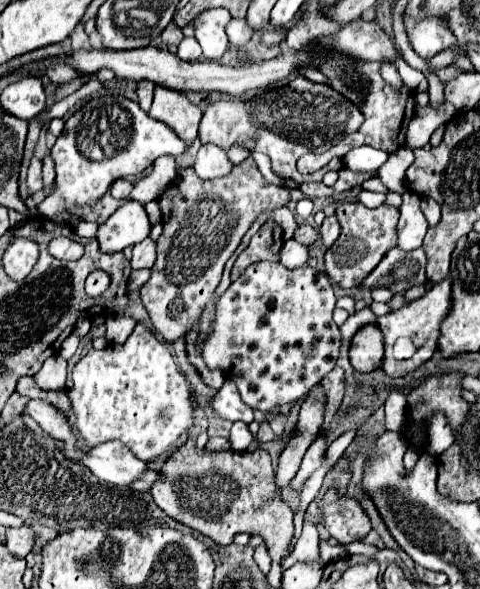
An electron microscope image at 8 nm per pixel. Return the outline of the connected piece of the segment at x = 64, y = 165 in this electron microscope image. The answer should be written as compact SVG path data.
M122 96L90 98L68 118L64 134L50 150L56 162L56 182L52 194L38 204L38 212L44 218L54 218L72 208L92 206L108 192L114 180L142 174L158 156L180 156L186 148L172 128L150 118L138 102Z

